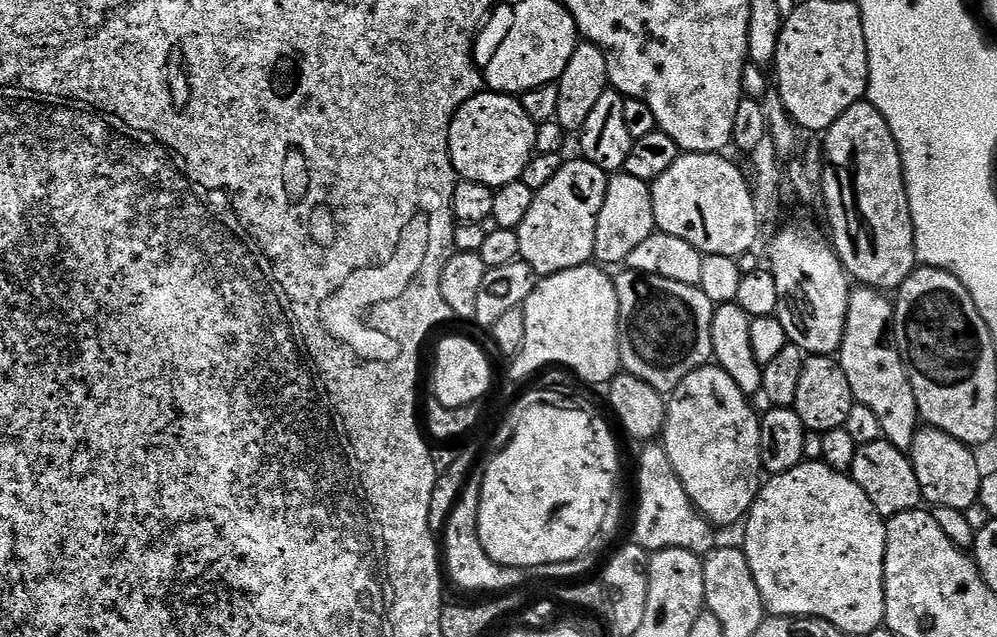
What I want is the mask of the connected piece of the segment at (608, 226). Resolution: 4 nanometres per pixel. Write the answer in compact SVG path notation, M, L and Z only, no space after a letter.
M623 170L609 175L606 198L598 214L598 230L594 238L595 263L600 266L623 265L630 258L630 253L655 231L654 202L649 181L634 178Z

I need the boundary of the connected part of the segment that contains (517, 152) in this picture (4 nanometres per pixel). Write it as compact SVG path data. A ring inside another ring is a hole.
M482 90L470 97L454 114L448 131L448 149L457 177L482 182L493 190L519 181L536 152L537 127L515 95Z

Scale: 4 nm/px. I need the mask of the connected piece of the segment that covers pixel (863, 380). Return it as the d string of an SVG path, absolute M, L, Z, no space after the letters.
M856 286L848 294L848 313L838 363L850 382L853 401L866 406L878 418L884 431L883 439L890 441L899 452L907 453L922 421L914 390L910 386L904 359L896 348L893 336L894 304L883 291Z

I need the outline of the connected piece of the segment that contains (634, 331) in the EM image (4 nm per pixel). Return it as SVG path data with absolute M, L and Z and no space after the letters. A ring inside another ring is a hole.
M624 270L621 276L615 277L616 293L618 294L618 310L620 311L620 363L623 371L630 376L637 376L642 382L654 386L662 394L670 394L686 378L686 374L694 374L694 370L705 367L713 359L712 354L712 313L714 305L710 298L699 286L687 284L686 282L674 282L670 278L658 278L657 276L641 276L640 273L631 270Z

